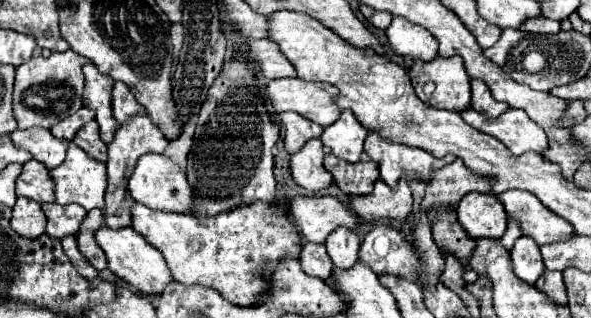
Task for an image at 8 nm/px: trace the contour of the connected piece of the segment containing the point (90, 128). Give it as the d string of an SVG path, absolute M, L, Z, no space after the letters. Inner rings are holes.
M97 121L85 123L85 127L81 127L81 131L77 131L77 135L73 137L73 143L77 143L89 157L93 157L101 163L107 161L107 145L99 137Z

